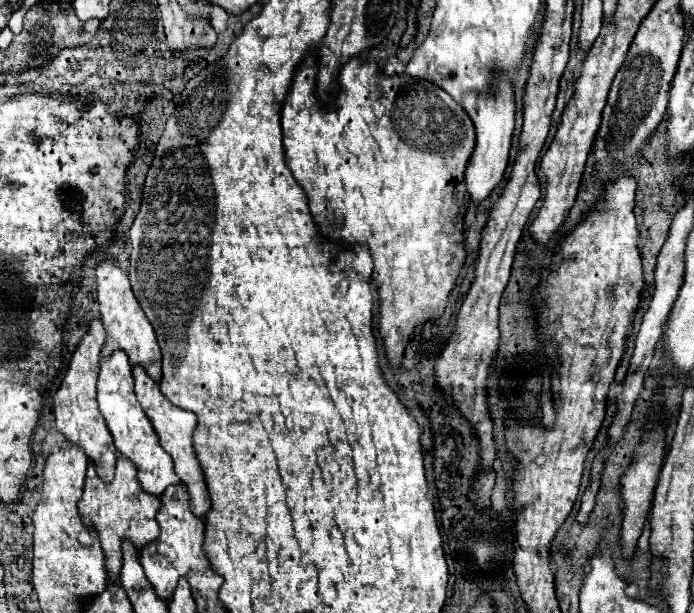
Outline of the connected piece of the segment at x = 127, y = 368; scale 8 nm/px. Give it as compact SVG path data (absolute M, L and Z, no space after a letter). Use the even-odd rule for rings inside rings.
M115 352L111 358L101 360L101 372L99 372L99 382L97 382L97 400L99 400L99 410L107 422L107 428L115 440L119 454L135 464L137 480L145 492L149 492L153 496L161 496L167 486L181 482L173 470L173 460L161 448L159 438L155 434L149 418L145 416L143 408L139 406L139 402L135 398L131 364L129 364L129 358L125 356L125 352Z

